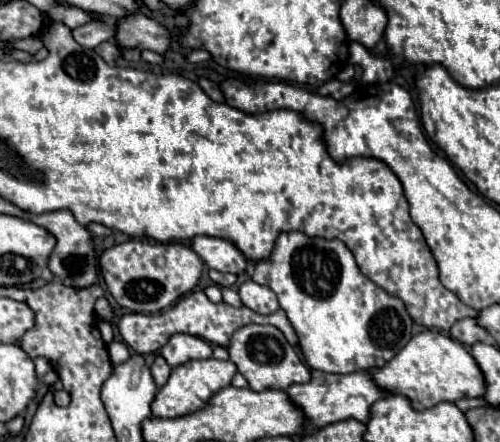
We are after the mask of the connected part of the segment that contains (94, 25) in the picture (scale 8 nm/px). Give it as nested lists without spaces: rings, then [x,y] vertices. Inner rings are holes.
[[[92,20],[72,30],[72,36],[84,48],[96,48],[116,34],[116,24],[110,20]]]

